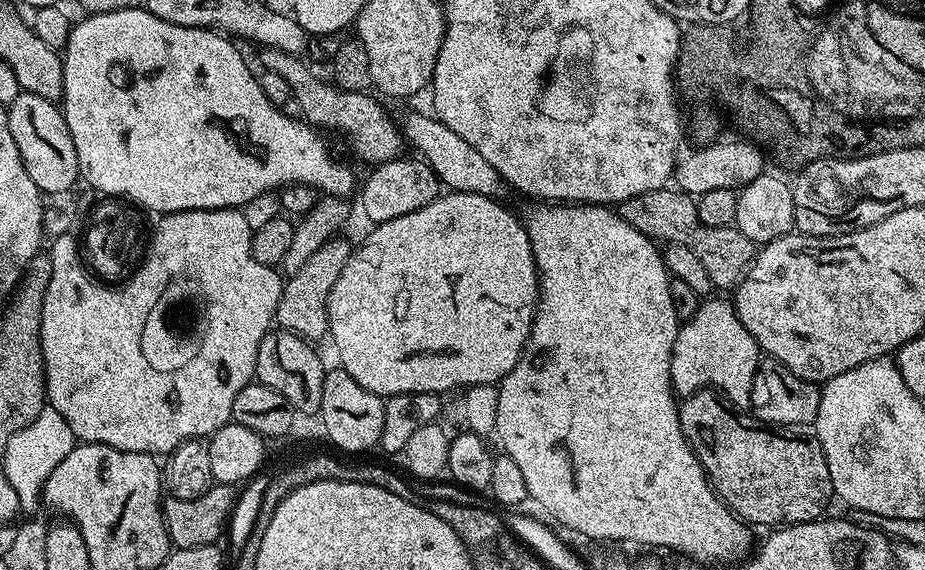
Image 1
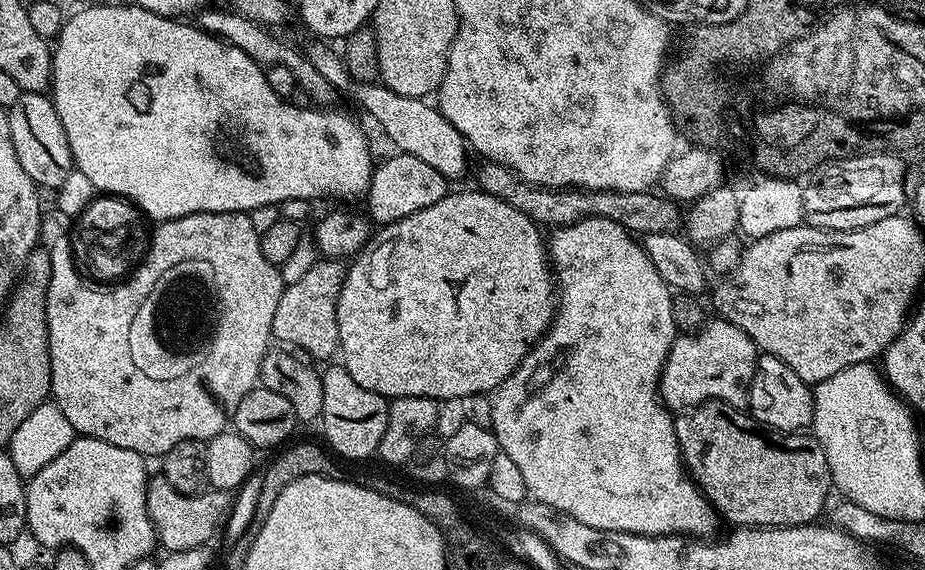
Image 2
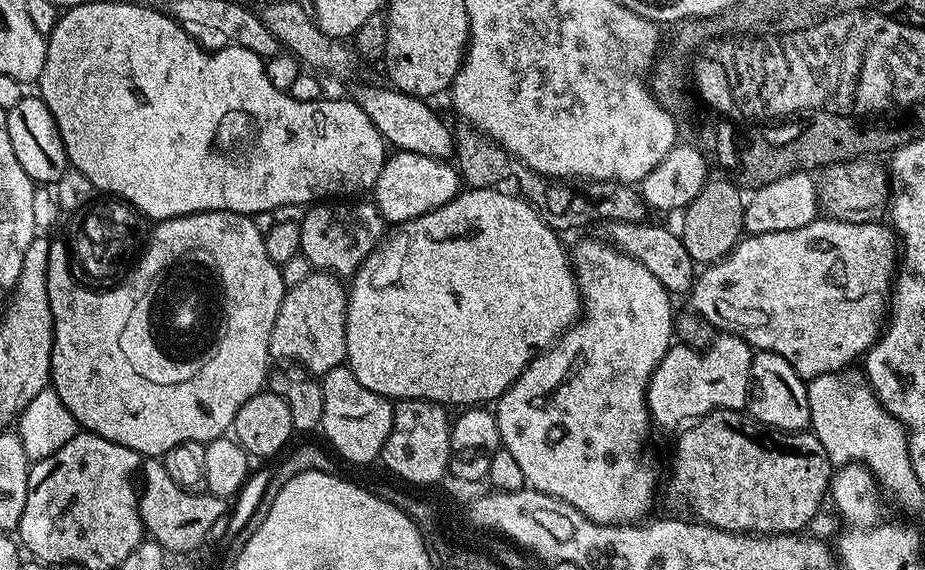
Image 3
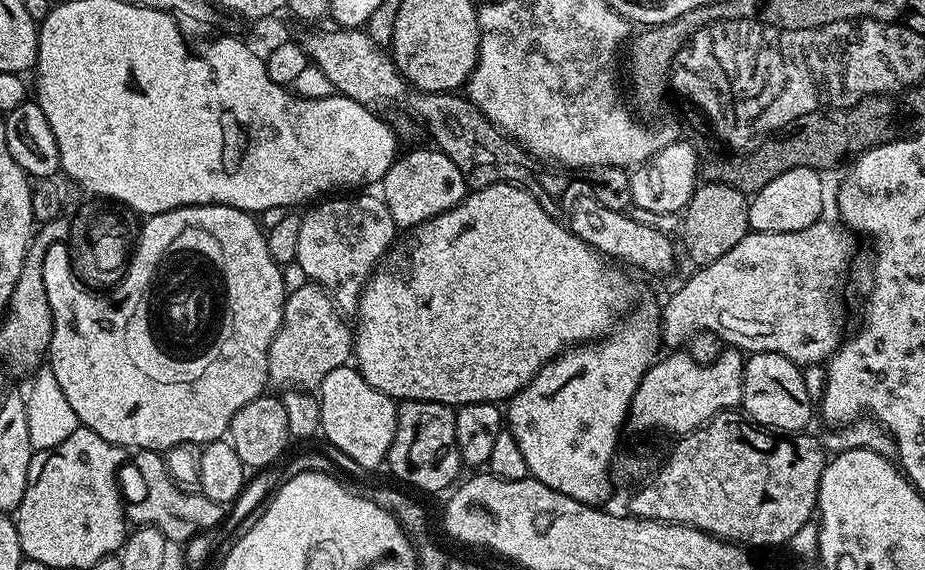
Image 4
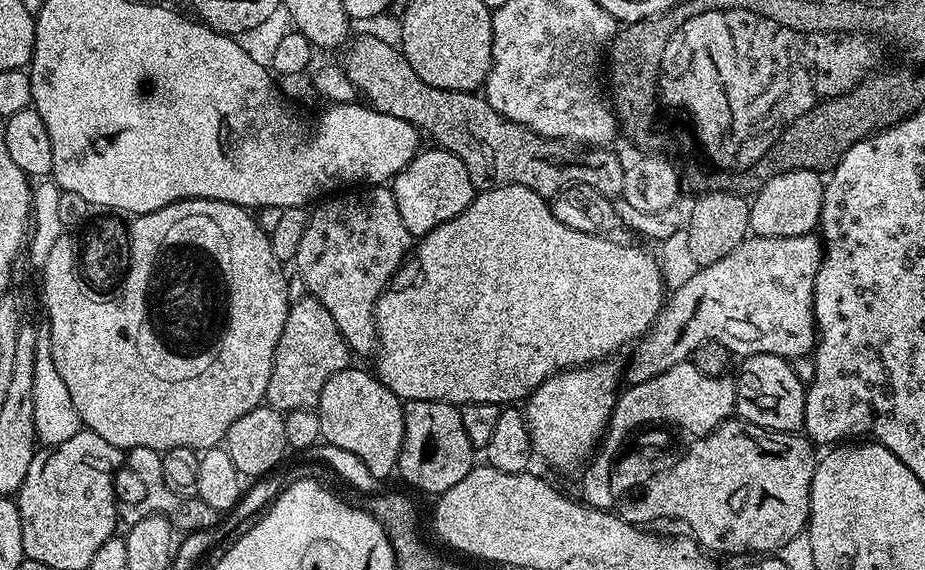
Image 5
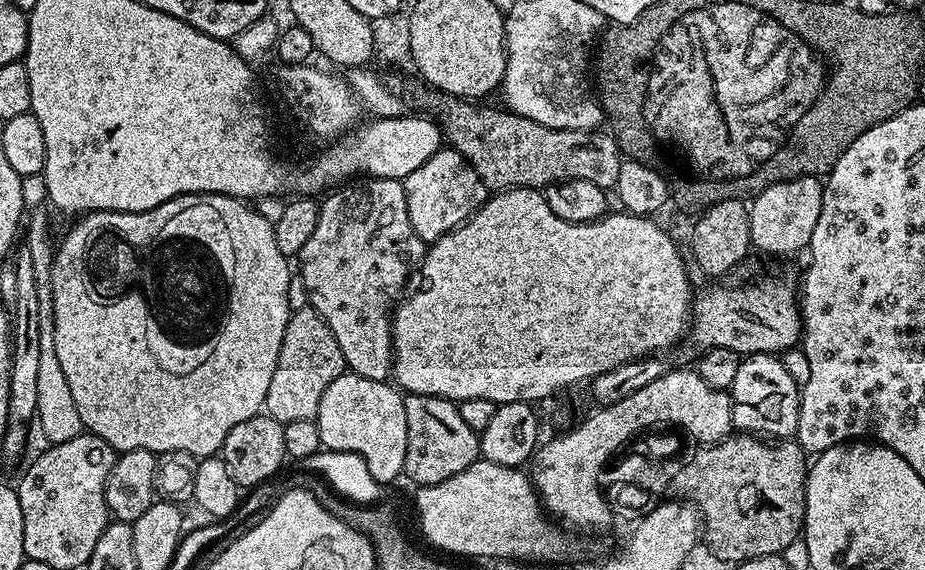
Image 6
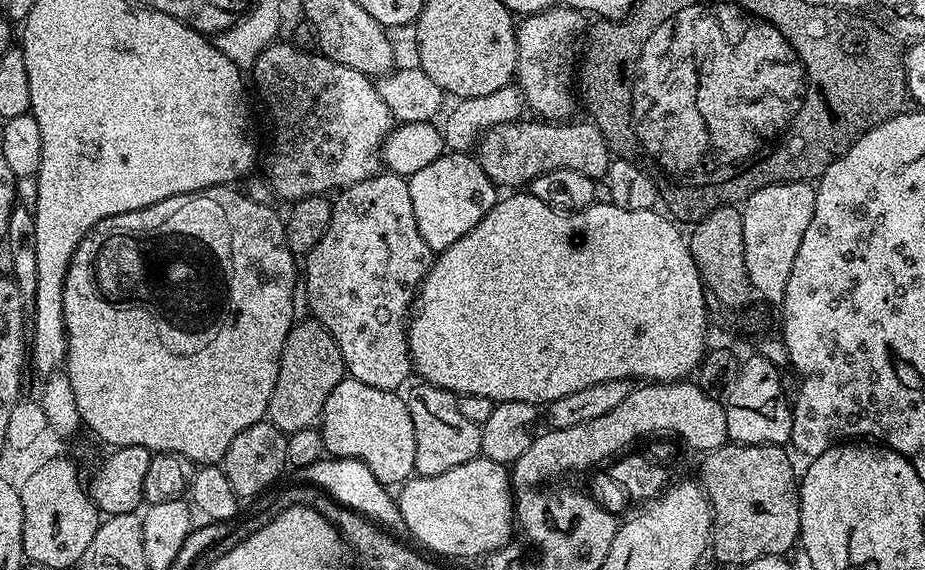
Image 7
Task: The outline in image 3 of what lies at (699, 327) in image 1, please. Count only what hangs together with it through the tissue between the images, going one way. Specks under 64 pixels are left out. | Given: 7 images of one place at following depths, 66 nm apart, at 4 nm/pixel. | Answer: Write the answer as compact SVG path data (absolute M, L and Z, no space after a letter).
M735 334L717 335L715 342L703 350L687 348L681 343L669 348L648 383L648 415L651 423L655 427L657 424L660 428L679 429L685 422L695 422L716 408L743 409L750 399L753 355L752 345Z

